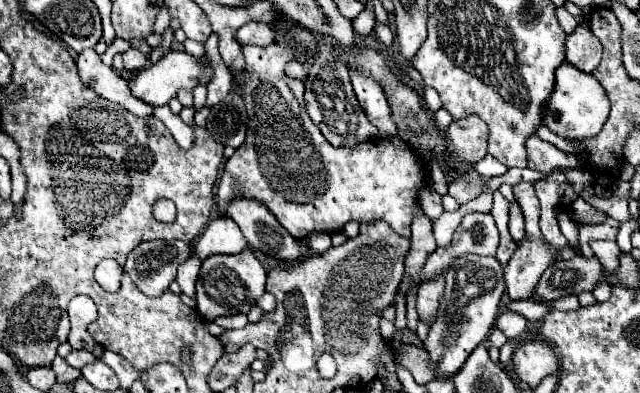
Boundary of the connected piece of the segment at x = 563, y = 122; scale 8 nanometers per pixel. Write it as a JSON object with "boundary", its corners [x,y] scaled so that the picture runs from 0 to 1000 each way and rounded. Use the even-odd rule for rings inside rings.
{"boundary":[[[884,155],[869,176],[866,232],[847,277],[847,308],[863,338],[881,354],[913,354],[919,344],[925,349],[938,338],[941,318],[950,303],[950,282],[953,282],[953,257],[941,216],[922,186],[913,186]]]}

